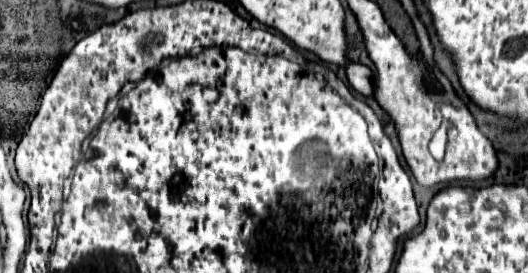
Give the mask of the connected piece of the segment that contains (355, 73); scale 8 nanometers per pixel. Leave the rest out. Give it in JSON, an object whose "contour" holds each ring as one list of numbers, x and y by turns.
{"contour":[[350,62,346,66,346,74,348,74,348,82,350,86,360,92,362,96,374,96,374,82,372,82,372,70,368,66]]}

